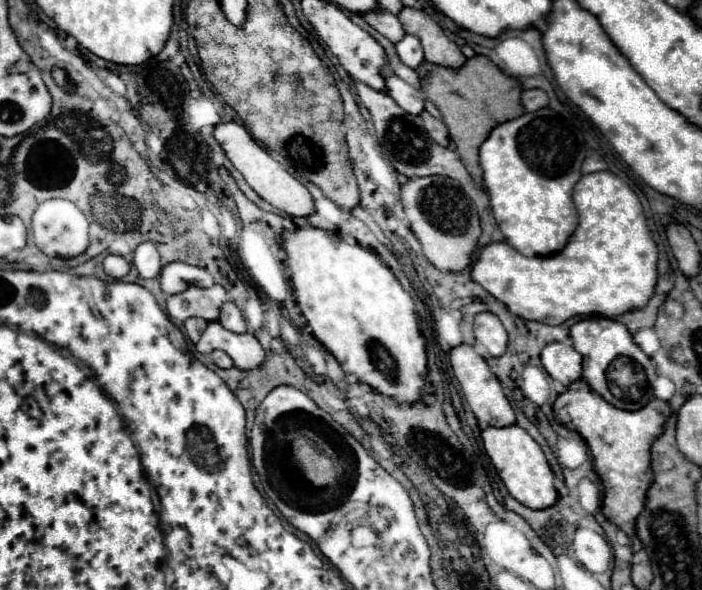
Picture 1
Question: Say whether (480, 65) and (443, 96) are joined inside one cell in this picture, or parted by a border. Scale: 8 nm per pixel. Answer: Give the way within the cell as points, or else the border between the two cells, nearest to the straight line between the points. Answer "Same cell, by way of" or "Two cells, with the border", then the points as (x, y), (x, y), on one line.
Same cell, by way of (443, 94)

